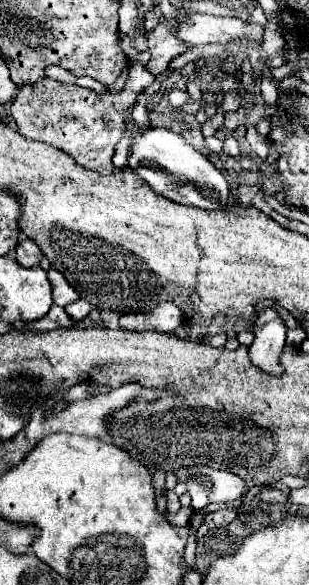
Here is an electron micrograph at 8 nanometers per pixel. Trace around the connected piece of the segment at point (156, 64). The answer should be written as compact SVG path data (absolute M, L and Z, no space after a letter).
M162 23L154 31L148 33L148 51L150 51L150 61L146 63L146 69L152 75L160 75L166 71L166 65L180 53L188 49L178 37L170 37L172 27Z

